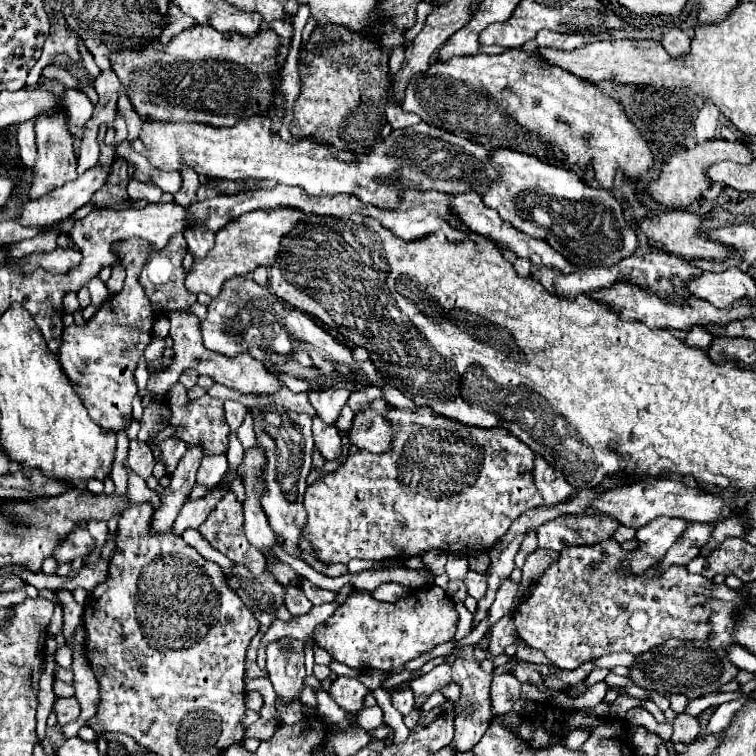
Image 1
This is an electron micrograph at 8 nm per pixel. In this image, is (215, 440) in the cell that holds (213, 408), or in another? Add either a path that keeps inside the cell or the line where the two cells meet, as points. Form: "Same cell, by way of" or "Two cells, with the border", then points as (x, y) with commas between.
Same cell, by way of (215, 424)

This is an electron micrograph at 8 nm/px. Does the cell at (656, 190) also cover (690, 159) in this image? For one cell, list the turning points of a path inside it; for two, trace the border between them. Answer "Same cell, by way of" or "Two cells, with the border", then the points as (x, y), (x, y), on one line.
Same cell, by way of (673, 177)

